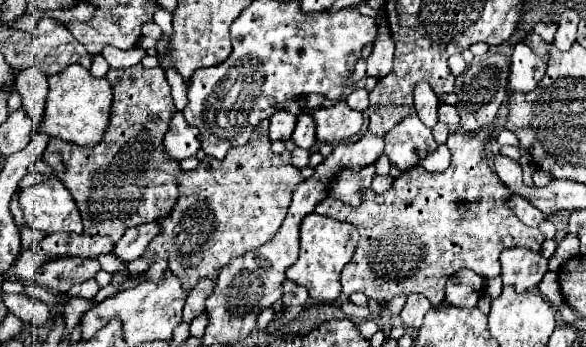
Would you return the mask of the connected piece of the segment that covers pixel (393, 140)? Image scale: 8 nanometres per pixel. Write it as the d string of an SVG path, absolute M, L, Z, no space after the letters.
M410 115L402 123L394 125L392 131L386 133L384 143L384 155L390 159L390 165L398 171L416 167L420 159L424 159L438 147L432 137L432 129L428 129L418 119L418 115Z

